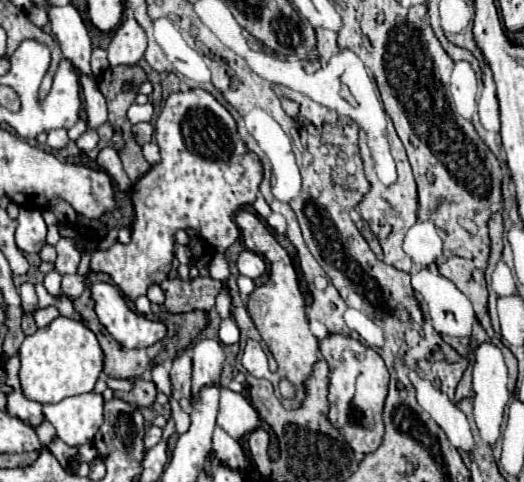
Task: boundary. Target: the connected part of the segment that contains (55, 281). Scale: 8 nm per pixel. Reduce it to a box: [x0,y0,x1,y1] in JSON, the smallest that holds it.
[43,271,61,297]

